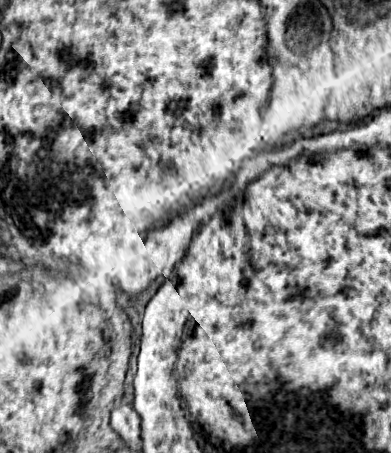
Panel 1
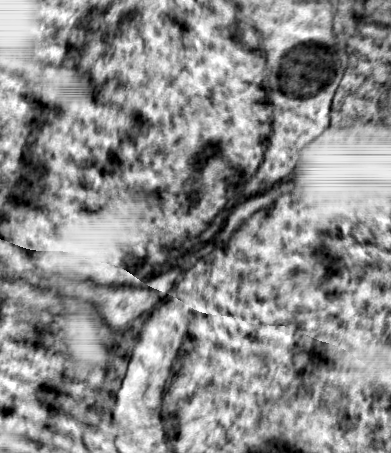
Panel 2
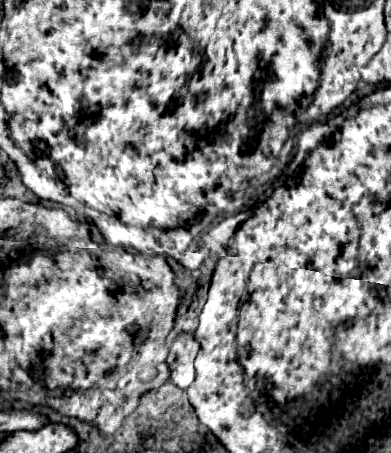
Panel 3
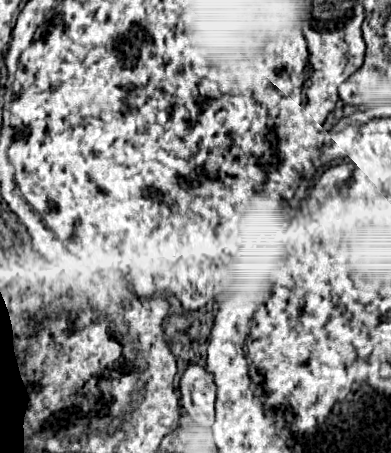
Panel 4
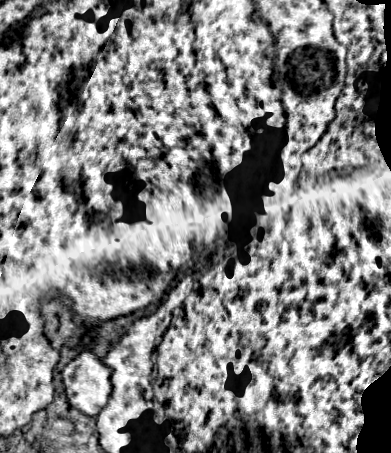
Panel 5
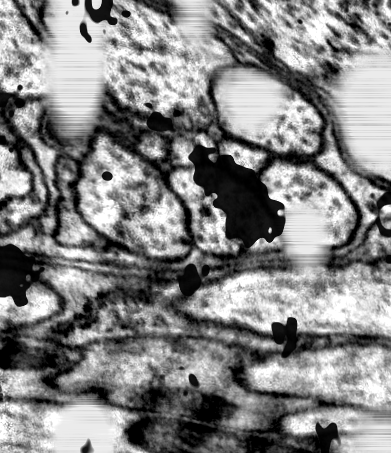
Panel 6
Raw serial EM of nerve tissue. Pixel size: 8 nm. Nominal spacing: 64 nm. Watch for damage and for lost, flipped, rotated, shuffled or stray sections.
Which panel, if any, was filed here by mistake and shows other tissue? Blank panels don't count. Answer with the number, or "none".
6

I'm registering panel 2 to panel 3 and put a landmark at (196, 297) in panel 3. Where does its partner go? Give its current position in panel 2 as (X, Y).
(114, 368)

